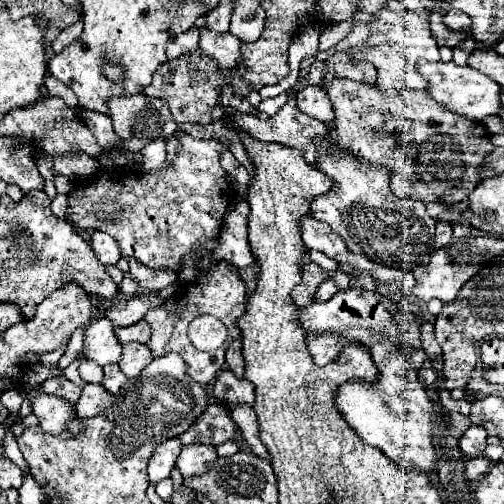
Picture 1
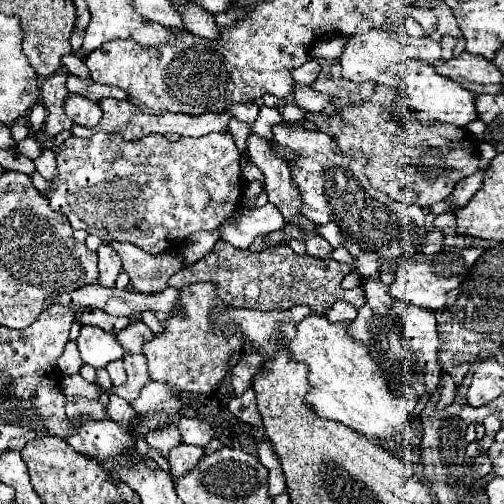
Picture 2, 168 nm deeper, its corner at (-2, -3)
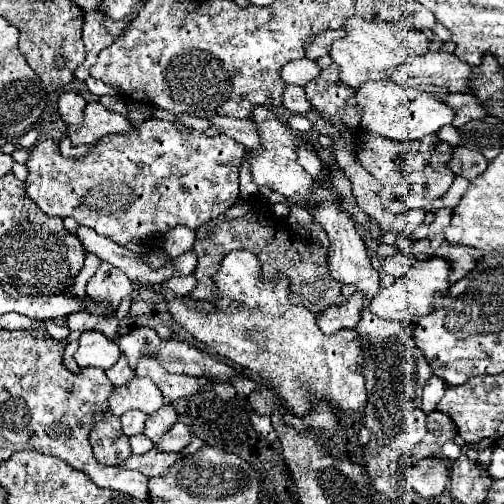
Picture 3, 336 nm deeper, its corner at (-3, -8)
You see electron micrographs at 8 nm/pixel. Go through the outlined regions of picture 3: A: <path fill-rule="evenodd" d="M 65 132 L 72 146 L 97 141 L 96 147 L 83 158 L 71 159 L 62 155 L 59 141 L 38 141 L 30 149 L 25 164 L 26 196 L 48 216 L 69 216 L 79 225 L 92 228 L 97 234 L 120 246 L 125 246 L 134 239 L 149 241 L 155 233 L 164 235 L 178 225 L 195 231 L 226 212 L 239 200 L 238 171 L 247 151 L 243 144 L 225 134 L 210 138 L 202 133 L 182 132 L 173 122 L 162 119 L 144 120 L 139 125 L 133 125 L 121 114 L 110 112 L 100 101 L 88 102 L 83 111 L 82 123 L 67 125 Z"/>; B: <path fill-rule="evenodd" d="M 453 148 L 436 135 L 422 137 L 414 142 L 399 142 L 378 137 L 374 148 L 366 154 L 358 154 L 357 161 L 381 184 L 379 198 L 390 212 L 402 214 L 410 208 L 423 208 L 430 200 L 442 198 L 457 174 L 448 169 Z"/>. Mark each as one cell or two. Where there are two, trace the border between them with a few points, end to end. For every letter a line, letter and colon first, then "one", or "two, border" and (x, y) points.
A: two, border (134, 126), (125, 133), (109, 133), (97, 141)
B: one

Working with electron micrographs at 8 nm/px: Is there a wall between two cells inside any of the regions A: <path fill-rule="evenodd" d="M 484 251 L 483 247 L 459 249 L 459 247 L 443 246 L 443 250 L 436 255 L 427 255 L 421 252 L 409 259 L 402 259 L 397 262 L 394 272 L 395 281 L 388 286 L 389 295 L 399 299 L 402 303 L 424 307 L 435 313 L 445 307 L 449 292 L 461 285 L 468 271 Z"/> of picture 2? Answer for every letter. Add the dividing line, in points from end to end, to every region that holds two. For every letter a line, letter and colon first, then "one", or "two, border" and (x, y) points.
A: one

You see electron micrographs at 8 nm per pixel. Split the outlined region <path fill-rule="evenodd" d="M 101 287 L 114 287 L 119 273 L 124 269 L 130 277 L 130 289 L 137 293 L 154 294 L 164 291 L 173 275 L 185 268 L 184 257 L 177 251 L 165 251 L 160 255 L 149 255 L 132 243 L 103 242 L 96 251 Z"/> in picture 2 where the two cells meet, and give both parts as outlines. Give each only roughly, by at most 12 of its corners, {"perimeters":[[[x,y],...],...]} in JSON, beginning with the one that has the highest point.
{"perimeters":[[[108,242],[96,254],[98,284],[114,287],[122,270],[119,254]],[[108,242],[130,277],[130,289],[164,291],[185,268],[177,251],[149,255],[132,243]]]}

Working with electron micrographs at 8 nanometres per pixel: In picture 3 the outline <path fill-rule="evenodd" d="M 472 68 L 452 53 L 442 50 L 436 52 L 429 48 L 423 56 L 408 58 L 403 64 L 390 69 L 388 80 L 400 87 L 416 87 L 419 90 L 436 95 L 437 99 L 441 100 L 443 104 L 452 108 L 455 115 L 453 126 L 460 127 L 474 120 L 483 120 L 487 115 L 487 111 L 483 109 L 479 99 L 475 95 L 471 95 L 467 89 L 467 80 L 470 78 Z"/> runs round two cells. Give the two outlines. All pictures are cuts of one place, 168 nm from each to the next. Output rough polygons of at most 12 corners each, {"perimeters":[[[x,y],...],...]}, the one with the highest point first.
{"perimeters":[[[429,48],[390,69],[388,80],[440,100],[467,93],[472,68]],[[469,92],[440,100],[452,108],[454,127],[483,120],[487,111]]]}

